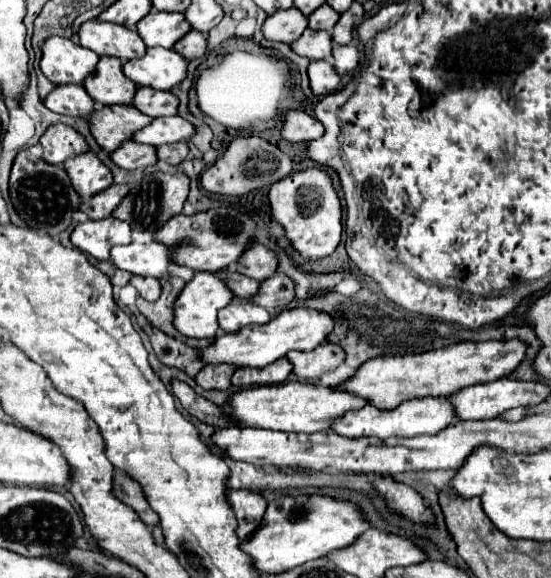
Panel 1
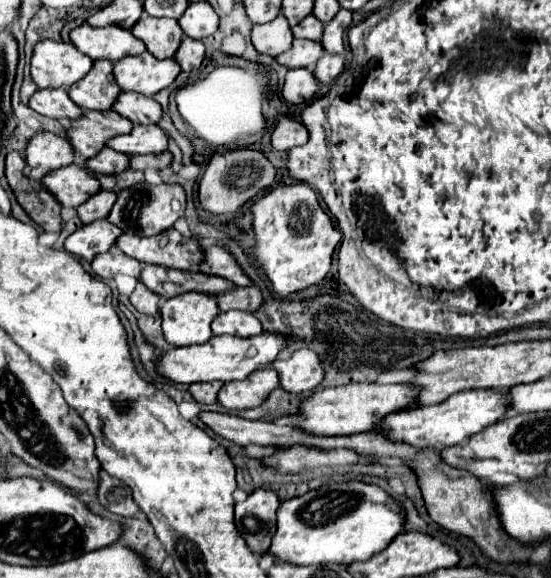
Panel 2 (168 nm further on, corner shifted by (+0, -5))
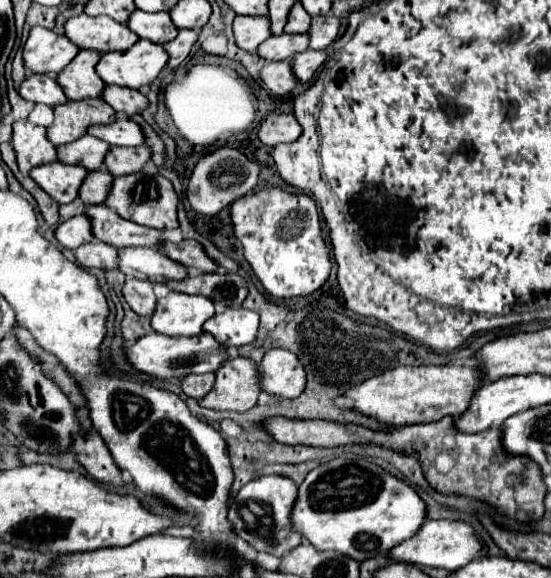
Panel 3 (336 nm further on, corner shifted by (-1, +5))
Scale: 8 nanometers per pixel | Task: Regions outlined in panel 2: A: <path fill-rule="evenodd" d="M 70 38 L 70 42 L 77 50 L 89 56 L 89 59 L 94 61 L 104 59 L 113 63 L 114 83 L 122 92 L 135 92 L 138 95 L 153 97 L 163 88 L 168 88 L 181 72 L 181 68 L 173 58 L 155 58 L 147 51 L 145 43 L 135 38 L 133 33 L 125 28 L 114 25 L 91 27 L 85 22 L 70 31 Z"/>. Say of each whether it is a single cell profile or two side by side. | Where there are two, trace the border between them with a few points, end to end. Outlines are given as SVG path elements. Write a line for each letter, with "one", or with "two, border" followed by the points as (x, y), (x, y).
A: two, border (146, 51), (134, 55), (125, 55), (113, 63)

